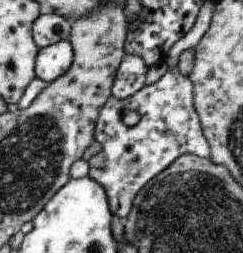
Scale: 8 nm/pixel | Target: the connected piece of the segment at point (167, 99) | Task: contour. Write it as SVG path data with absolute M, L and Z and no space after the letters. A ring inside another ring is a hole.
M177 66L168 69L158 82L144 86L126 100L110 96L95 121L93 140L96 154L88 160L89 176L104 188L110 211L120 220L130 214L138 192L174 160L187 153L204 158L211 154L194 107L194 86L189 76L182 75ZM126 109L140 114L136 126L124 125L122 116Z

